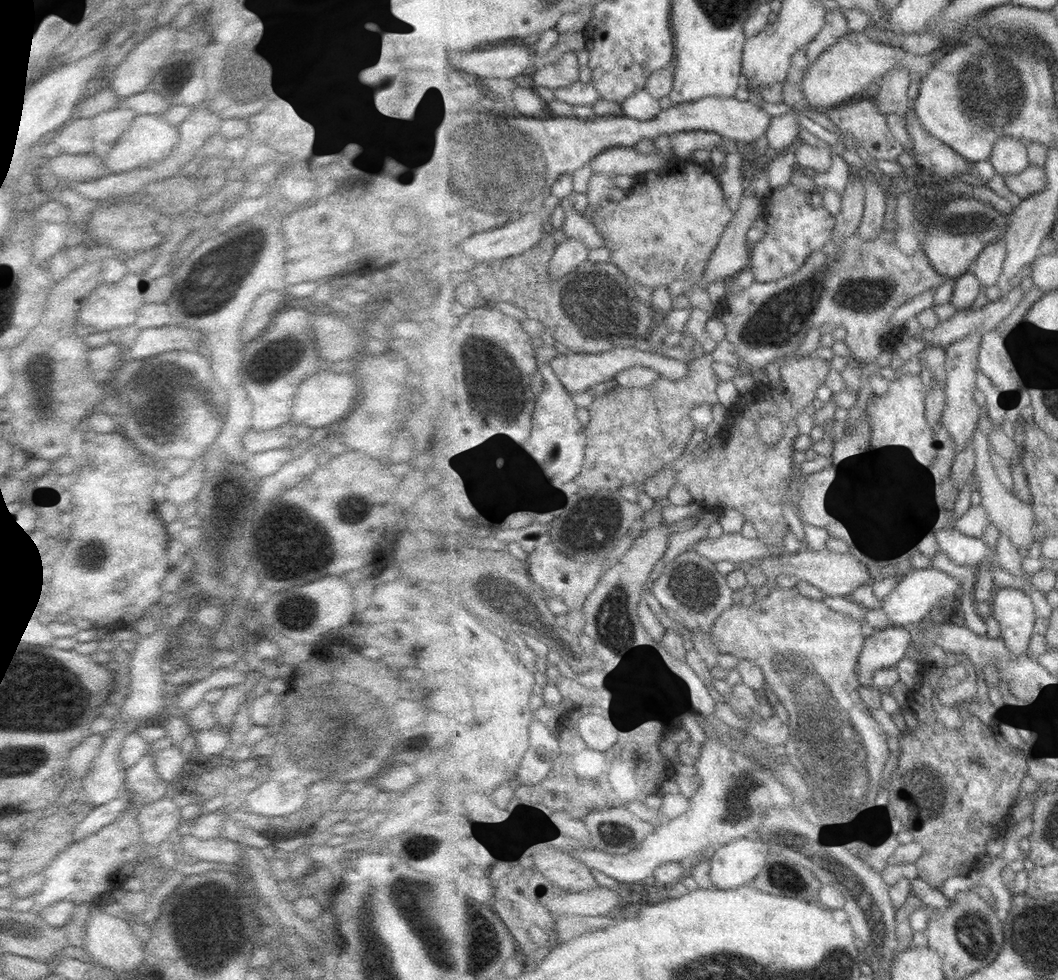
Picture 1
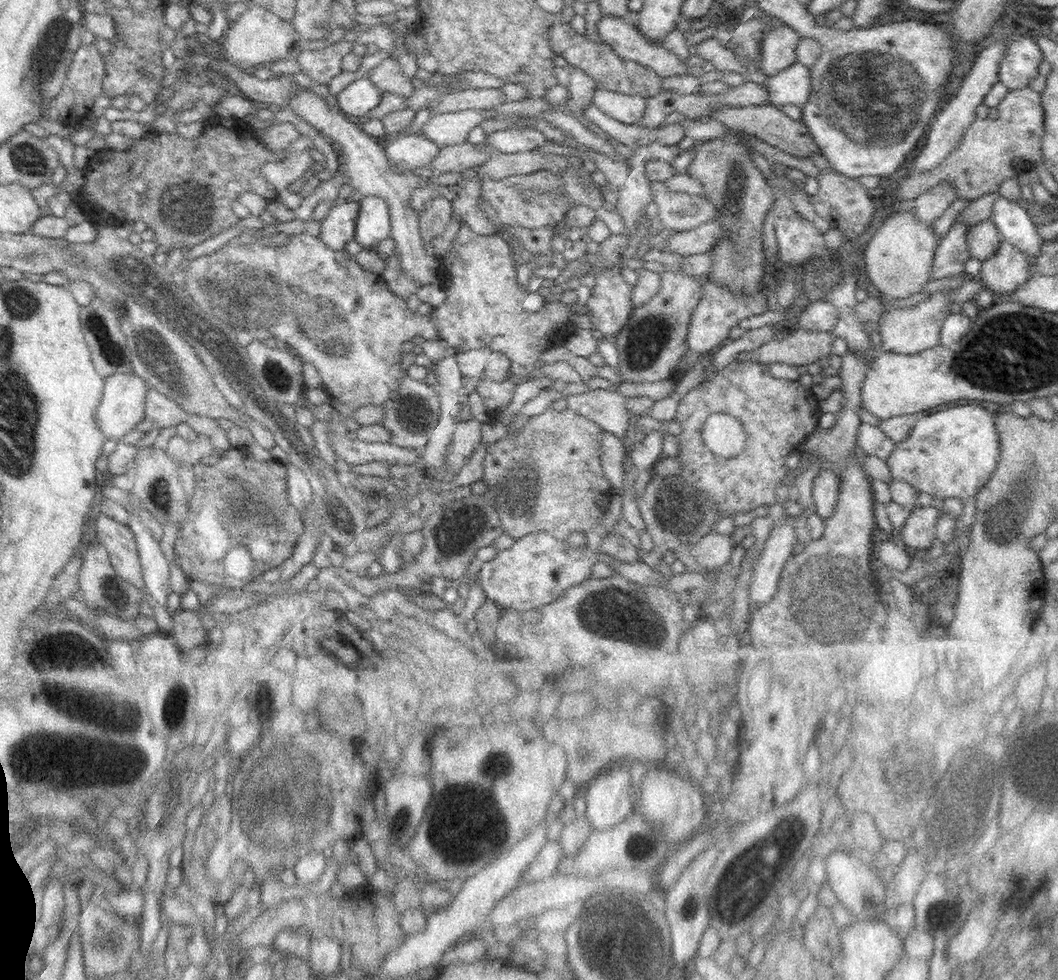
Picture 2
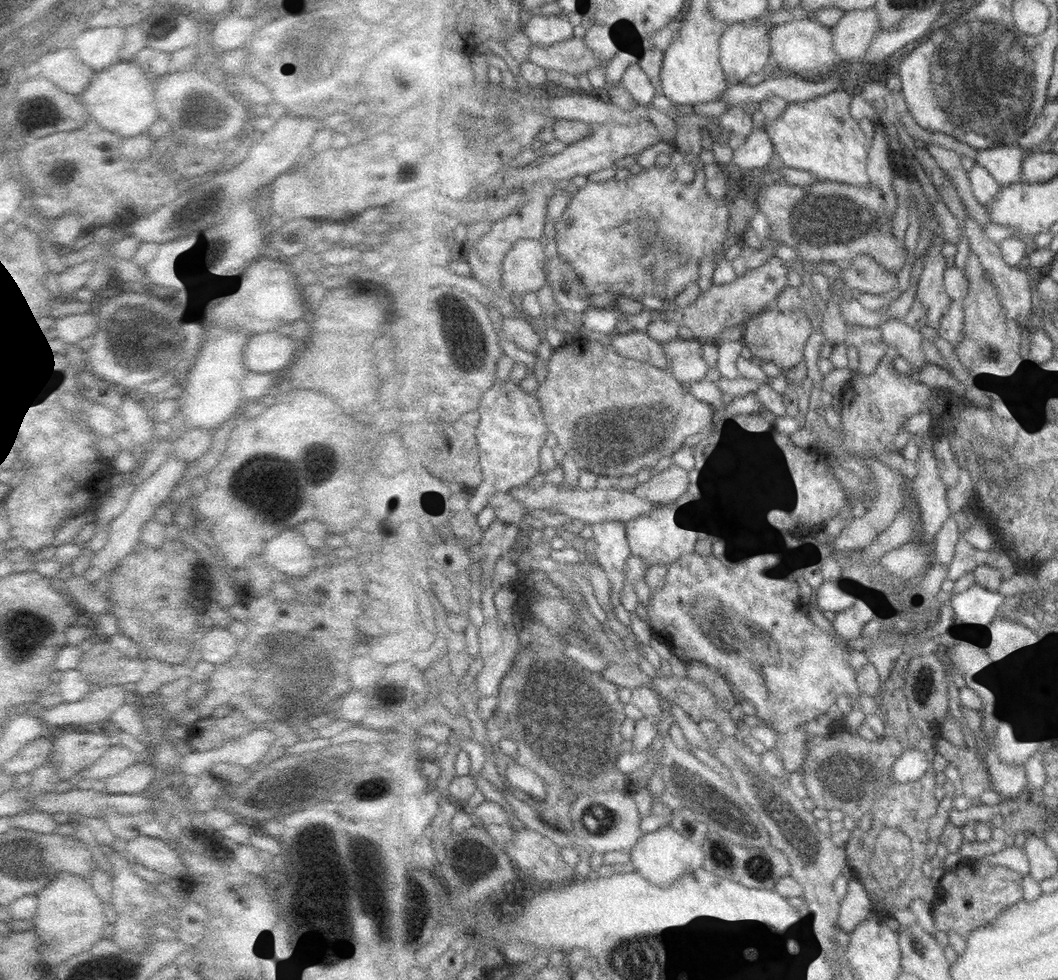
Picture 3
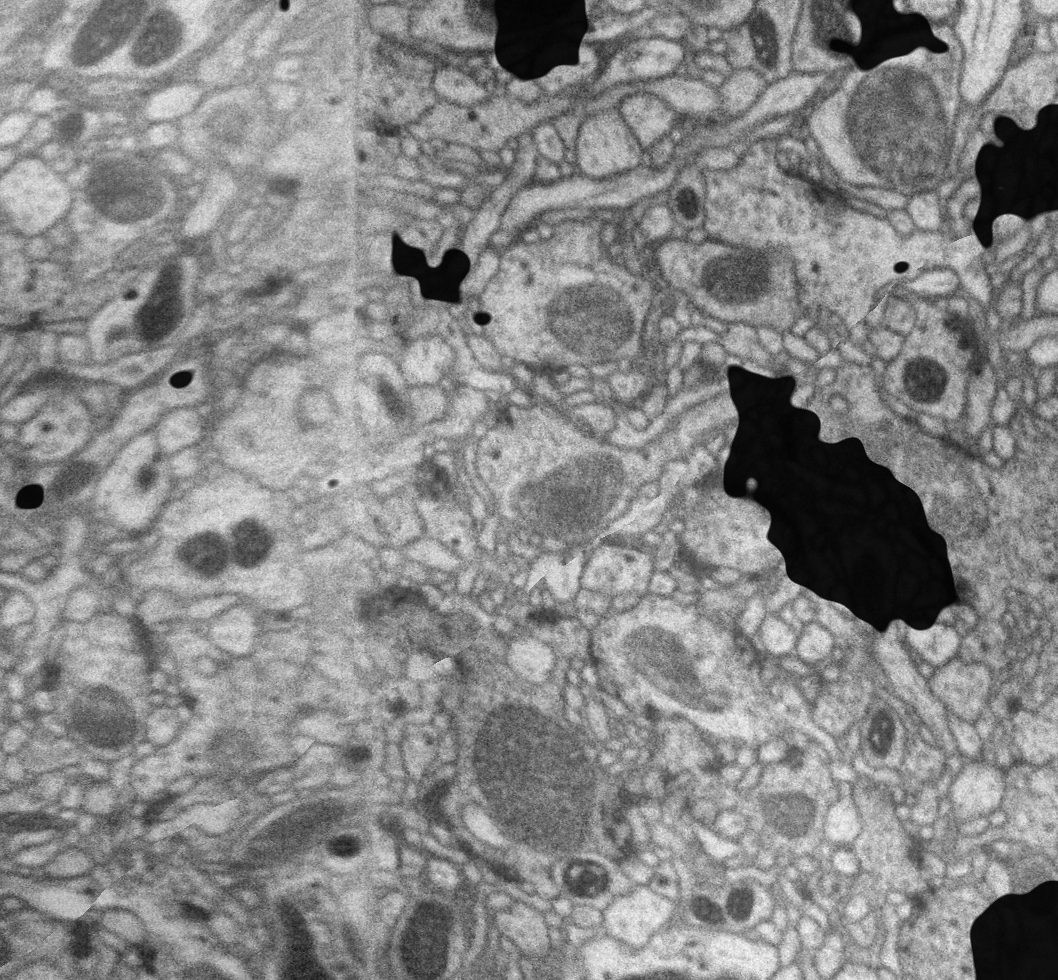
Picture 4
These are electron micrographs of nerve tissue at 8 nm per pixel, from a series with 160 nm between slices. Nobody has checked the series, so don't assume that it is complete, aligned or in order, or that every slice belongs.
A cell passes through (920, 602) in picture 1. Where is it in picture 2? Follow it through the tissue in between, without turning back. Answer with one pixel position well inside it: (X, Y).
(372, 225)

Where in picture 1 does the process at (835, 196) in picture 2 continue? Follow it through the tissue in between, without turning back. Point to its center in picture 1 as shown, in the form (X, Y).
(862, 120)

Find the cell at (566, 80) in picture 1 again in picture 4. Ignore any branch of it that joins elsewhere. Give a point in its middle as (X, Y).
(452, 85)

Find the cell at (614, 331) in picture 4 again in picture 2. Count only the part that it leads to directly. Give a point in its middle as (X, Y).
(776, 412)

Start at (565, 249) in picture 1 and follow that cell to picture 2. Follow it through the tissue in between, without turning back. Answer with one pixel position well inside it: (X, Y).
(713, 550)

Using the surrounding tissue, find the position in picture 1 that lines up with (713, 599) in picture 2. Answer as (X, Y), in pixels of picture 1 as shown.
(501, 285)

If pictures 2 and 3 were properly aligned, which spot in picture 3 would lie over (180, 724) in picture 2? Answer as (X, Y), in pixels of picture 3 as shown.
(349, 788)

